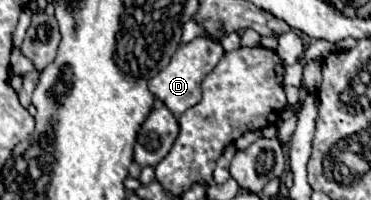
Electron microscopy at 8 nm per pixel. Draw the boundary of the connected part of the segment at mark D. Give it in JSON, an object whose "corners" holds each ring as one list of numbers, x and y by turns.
{"corners":[[197,36,195,40,181,44,171,56,167,68,163,68,155,78,149,80,149,90,179,118,187,108,201,100,201,82,217,66,223,56,223,46,215,44,209,36]]}

